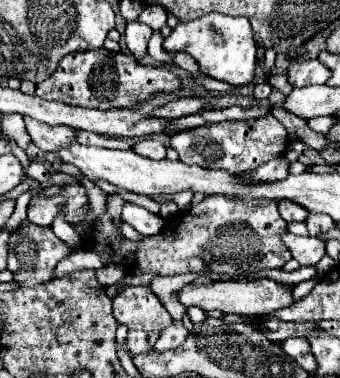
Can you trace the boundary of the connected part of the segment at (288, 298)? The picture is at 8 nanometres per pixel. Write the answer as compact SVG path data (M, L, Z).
M258 279L258 281L214 281L210 285L196 285L188 283L180 291L176 291L176 299L190 307L196 305L204 311L220 309L224 313L236 313L236 315L254 315L254 317L264 317L270 315L278 309L290 307L292 305L292 291L286 285L280 285L270 279Z

